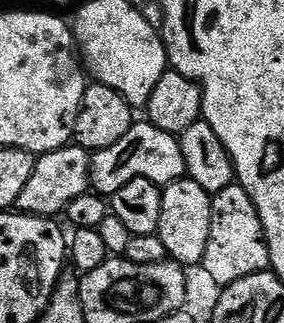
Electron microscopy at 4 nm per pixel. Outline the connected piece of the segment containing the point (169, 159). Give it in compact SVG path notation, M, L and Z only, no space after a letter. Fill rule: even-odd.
M149 120L135 121L133 128L112 148L93 151L90 159L90 184L99 195L115 194L128 180L147 178L156 185L166 187L176 180L187 177L182 143L168 132L160 132Z

